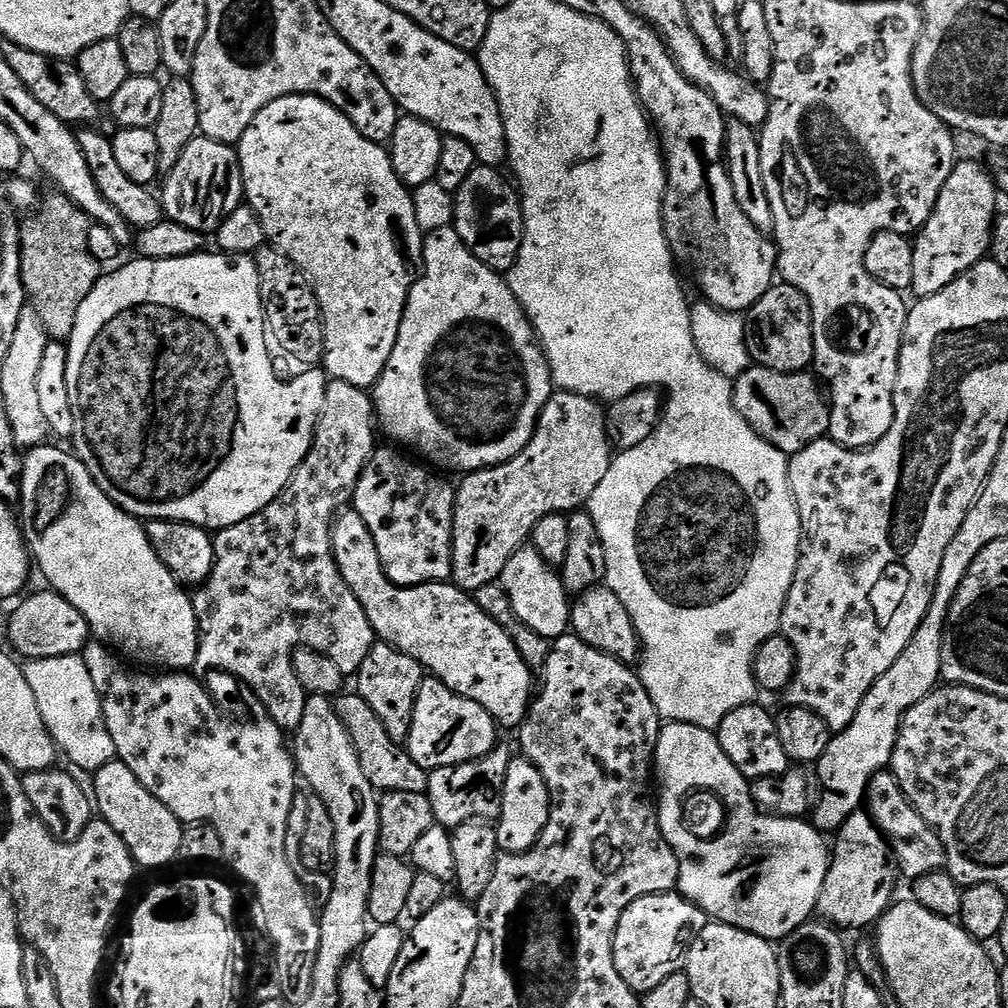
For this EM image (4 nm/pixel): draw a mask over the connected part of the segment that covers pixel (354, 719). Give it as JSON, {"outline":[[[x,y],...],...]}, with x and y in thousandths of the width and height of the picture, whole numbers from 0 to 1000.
{"outline":[[[356,688],[341,689],[332,691],[331,701],[339,720],[343,720],[343,728],[347,728],[347,736],[351,736],[351,744],[355,748],[359,768],[363,768],[367,780],[377,788],[382,786],[424,787],[426,763],[415,760],[415,756],[407,752],[404,741],[401,738],[393,738],[391,732],[383,728],[383,720],[379,720],[375,708],[367,704],[367,699]]]}

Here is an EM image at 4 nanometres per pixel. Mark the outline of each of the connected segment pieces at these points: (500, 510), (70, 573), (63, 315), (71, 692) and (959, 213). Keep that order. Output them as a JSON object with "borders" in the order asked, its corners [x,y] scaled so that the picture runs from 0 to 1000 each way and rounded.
{"borders":[[[[549,388],[532,421],[531,431],[515,450],[489,464],[475,464],[473,468],[465,468],[457,475],[460,477],[452,484],[452,505],[450,506],[450,526],[448,527],[448,575],[453,583],[457,583],[458,586],[465,589],[471,589],[474,581],[493,578],[498,565],[502,565],[502,558],[506,558],[506,554],[510,554],[512,547],[527,537],[530,522],[534,522],[534,518],[538,518],[538,514],[553,510],[566,510],[582,501],[583,496],[593,486],[593,482],[599,479],[609,455],[609,445],[607,439],[603,438],[603,415],[600,406],[598,404],[595,406],[595,404],[597,401],[593,396],[575,393],[569,389]]],[[[48,443],[27,445],[18,497],[19,503],[24,503],[22,523],[31,555],[48,574],[47,582],[65,593],[85,613],[90,630],[98,638],[110,641],[124,652],[140,655],[143,661],[156,659],[159,665],[189,664],[198,640],[190,591],[183,588],[186,586],[179,576],[171,572],[171,566],[157,554],[147,537],[144,521],[128,508],[122,508],[93,478],[91,464],[70,447]]],[[[59,188],[42,198],[44,215],[20,231],[20,271],[24,277],[27,301],[42,315],[42,323],[56,339],[66,338],[77,315],[77,304],[85,300],[89,288],[99,279],[101,264],[89,252],[87,233],[92,219],[77,203]]],[[[82,650],[30,655],[23,664],[30,685],[34,685],[42,716],[46,716],[46,724],[56,737],[59,749],[63,753],[64,750],[72,763],[80,762],[86,768],[94,768],[98,762],[116,753],[113,732],[109,732],[101,708],[99,689],[89,674],[89,665],[85,665]]],[[[956,158],[949,162],[942,177],[938,177],[938,185],[935,185],[935,192],[931,192],[931,200],[923,216],[908,235],[906,287],[924,287],[928,274],[928,285],[938,286],[942,276],[947,276],[956,269],[958,259],[952,255],[956,250],[956,234],[983,235],[984,223],[990,213],[988,194],[990,195],[988,181],[977,164],[975,167],[964,159]]]]}

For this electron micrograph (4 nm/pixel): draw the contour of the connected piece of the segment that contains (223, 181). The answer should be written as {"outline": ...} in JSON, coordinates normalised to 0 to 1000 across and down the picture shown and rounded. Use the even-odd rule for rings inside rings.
{"outline":[[[198,133],[194,138],[181,149],[181,157],[162,176],[163,191],[158,191],[157,197],[162,205],[164,215],[175,222],[185,224],[188,228],[199,232],[213,231],[219,220],[232,212],[242,201],[242,178],[238,168],[238,156],[235,148],[228,143],[221,143],[215,139],[209,139],[207,135]]]}

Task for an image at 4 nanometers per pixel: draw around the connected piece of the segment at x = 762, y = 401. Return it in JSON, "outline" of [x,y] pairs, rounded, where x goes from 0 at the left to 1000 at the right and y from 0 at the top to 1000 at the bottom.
{"outline":[[[743,363],[726,382],[728,403],[740,419],[764,442],[780,450],[795,448],[800,442],[820,430],[823,401],[809,372],[797,369],[773,369],[753,363]]]}

